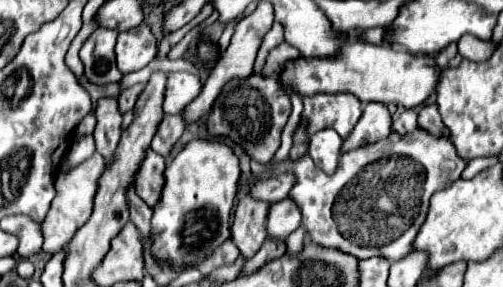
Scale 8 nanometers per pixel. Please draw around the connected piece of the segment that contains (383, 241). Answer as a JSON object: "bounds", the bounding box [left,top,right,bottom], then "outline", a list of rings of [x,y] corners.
{"bounds":[273,128,467,262],"outline":[[[417,128],[415,132],[409,132],[405,136],[391,132],[387,138],[365,144],[361,148],[355,148],[351,152],[345,152],[339,160],[339,168],[335,174],[325,174],[321,168],[313,164],[309,156],[303,156],[297,162],[279,164],[273,174],[293,170],[297,176],[297,184],[289,192],[289,198],[297,202],[301,208],[303,220],[301,224],[307,228],[307,234],[313,242],[327,246],[327,248],[339,248],[347,254],[353,254],[357,258],[371,258],[371,256],[383,256],[391,262],[405,258],[413,252],[411,244],[427,218],[429,210],[429,198],[443,190],[449,182],[457,180],[461,172],[465,170],[467,160],[461,160],[451,136],[431,136],[431,132],[425,132],[423,128]]]}

